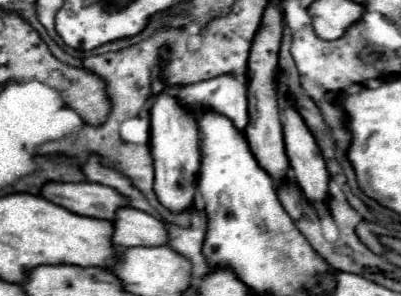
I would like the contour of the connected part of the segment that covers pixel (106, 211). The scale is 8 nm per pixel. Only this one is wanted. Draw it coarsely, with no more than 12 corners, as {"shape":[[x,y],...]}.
{"shape":[[49,181],[41,197],[77,215],[111,219],[121,193],[91,181]]}

